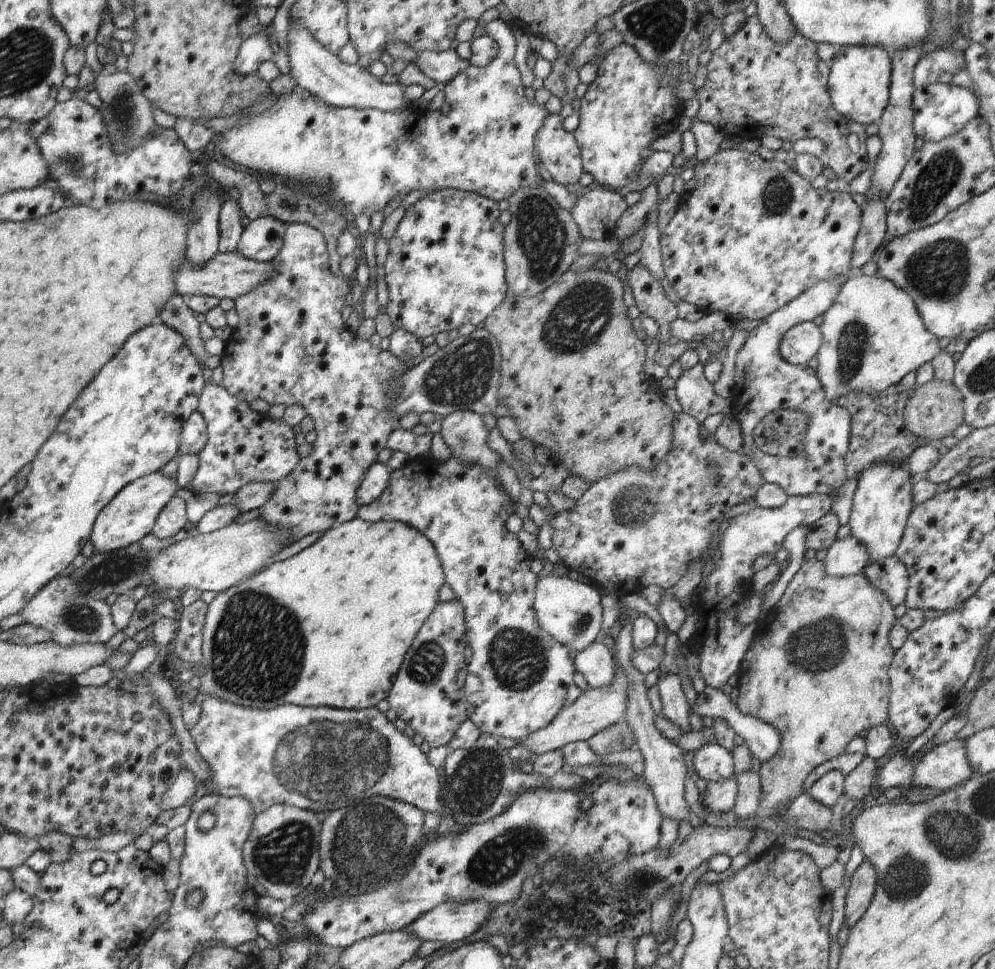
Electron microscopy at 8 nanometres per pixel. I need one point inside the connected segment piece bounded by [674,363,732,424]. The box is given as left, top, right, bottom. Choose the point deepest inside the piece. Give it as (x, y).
(696, 395)

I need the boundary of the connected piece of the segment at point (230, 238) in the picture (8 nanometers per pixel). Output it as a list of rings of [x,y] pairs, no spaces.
[[[229,198],[222,204],[219,213],[219,244],[220,253],[236,251],[240,236],[244,233],[242,226],[242,211],[240,204],[233,198]]]

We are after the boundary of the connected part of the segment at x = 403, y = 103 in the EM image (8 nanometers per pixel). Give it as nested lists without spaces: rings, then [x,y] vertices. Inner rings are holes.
[[[296,22],[288,25],[288,57],[290,58],[290,75],[296,82],[296,87],[306,90],[312,96],[323,100],[332,107],[353,107],[356,109],[377,109],[394,113],[400,108],[406,108],[411,101],[404,96],[402,86],[396,84],[384,84],[364,68],[357,64],[346,65],[340,62],[338,56],[331,54],[318,42],[298,26]]]

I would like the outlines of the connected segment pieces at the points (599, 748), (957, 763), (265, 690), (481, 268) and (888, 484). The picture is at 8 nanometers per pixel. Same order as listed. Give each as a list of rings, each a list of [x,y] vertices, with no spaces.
[[[622,721],[594,734],[587,742],[596,754],[607,757],[608,754],[634,749],[636,738],[628,724]]]
[[[962,739],[944,742],[924,753],[914,764],[912,786],[930,787],[941,793],[966,783],[975,775]]]
[[[360,518],[344,522],[329,529],[314,544],[302,552],[294,554],[288,560],[276,562],[262,572],[242,581],[222,593],[217,593],[214,600],[206,605],[207,612],[202,628],[202,663],[204,674],[197,679],[199,690],[205,696],[214,696],[224,702],[244,708],[268,710],[280,704],[298,704],[298,706],[326,706],[330,709],[360,710],[376,707],[382,700],[387,700],[396,674],[400,671],[404,654],[412,645],[426,618],[439,602],[438,594],[445,575],[440,558],[434,546],[426,536],[404,522],[369,522]]]
[[[443,189],[438,191],[430,191],[424,198],[421,198],[407,209],[406,214],[400,221],[396,233],[388,240],[388,258],[386,259],[384,274],[384,284],[387,287],[388,304],[383,308],[383,311],[388,314],[394,329],[401,329],[410,332],[414,337],[425,338],[428,336],[436,337],[441,332],[451,332],[459,329],[465,324],[472,324],[474,326],[484,322],[496,310],[503,300],[506,299],[506,285],[505,263],[503,260],[504,253],[504,228],[505,226],[499,221],[501,211],[499,205],[495,201],[482,197],[479,194],[472,192],[464,192],[458,189]]]
[[[890,462],[872,464],[860,474],[860,480],[857,482],[858,488],[854,494],[848,525],[851,535],[868,550],[870,556],[868,564],[872,564],[896,554],[913,510],[913,484],[910,482],[910,474],[906,466],[890,464]]]

